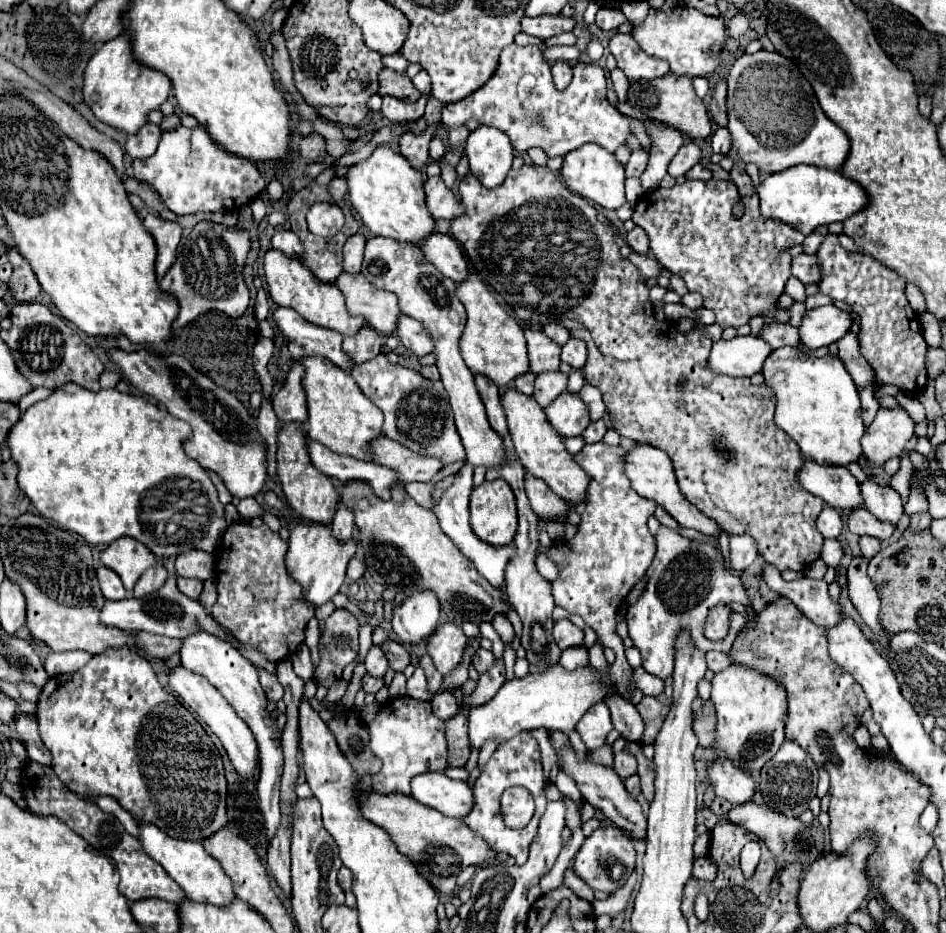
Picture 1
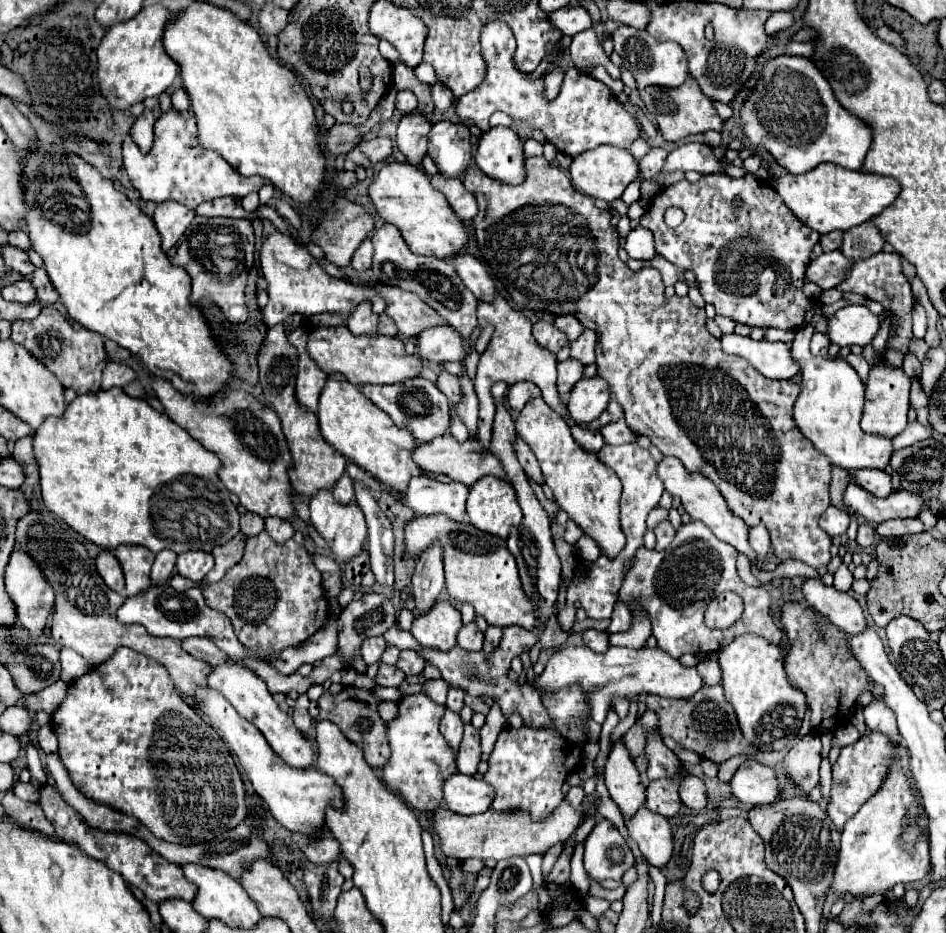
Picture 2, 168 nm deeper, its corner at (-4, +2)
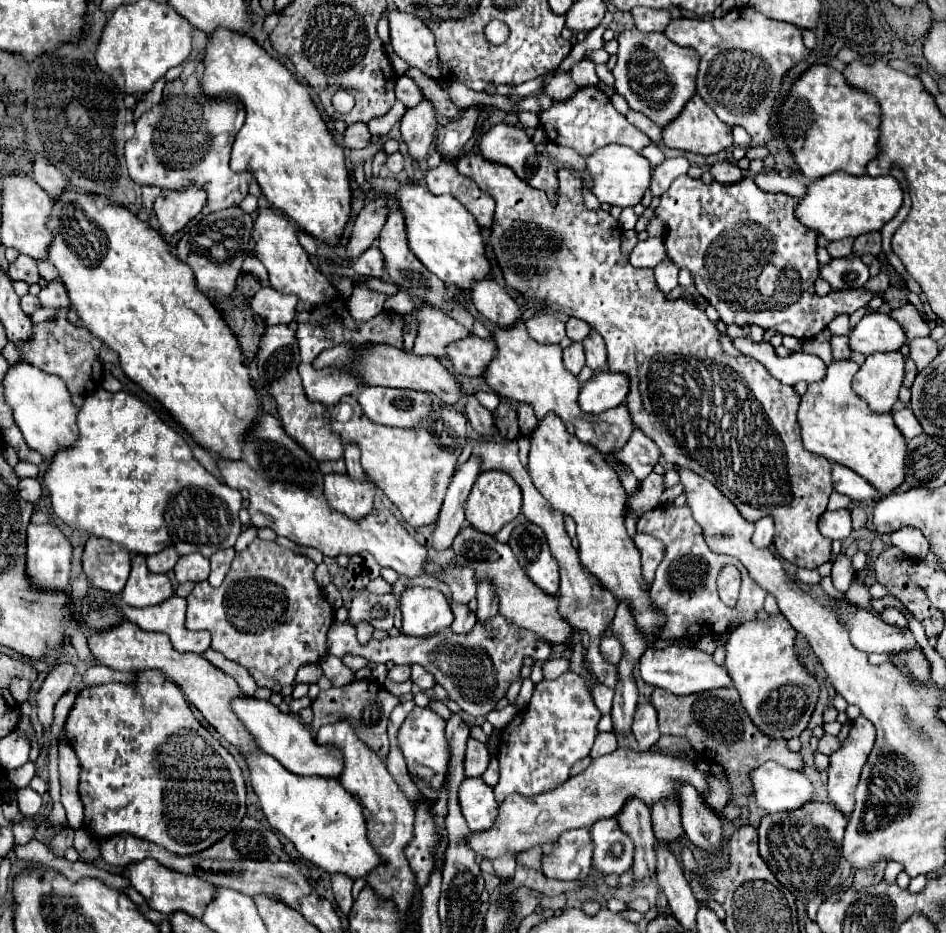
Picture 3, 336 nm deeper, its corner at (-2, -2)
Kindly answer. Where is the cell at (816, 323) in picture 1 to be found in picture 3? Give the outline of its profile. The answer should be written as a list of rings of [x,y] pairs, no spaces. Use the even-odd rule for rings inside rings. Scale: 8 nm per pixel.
[[[868,313],[850,335],[850,349],[864,355],[876,351],[898,351],[906,345],[904,327],[884,313]]]

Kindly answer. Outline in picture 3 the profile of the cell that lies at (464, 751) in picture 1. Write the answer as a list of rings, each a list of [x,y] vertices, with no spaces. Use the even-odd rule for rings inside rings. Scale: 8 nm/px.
[[[470,737],[466,747],[466,761],[464,761],[466,777],[480,777],[486,771],[488,763],[490,763],[490,753],[486,745]]]

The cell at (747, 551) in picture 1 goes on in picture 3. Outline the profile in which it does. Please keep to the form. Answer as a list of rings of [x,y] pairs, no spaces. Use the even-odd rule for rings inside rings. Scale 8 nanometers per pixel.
[[[762,517],[756,521],[756,531],[752,537],[752,543],[756,547],[770,547],[774,539],[774,519],[772,517]]]

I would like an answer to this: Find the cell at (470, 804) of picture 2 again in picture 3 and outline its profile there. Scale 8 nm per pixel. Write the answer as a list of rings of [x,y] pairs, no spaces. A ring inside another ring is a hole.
[[[480,777],[462,781],[460,807],[468,821],[468,827],[474,833],[492,829],[498,815],[498,803],[494,799],[492,787],[488,787]]]

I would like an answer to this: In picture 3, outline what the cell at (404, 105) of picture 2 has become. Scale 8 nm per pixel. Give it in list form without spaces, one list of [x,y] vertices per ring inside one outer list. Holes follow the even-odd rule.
[[[398,77],[396,99],[400,99],[406,107],[414,107],[424,99],[424,95],[422,95],[422,89],[410,77]]]

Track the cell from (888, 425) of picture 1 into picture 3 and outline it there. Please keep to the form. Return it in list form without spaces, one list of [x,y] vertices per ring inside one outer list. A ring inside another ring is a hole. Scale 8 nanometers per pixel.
[[[900,351],[872,353],[866,357],[864,365],[854,375],[852,389],[864,401],[868,401],[872,411],[884,413],[892,411],[892,405],[898,401],[902,379],[904,355]]]

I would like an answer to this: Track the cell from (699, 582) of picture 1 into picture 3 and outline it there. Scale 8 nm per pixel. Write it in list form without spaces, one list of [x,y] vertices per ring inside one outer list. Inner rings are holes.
[[[662,503],[656,509],[644,513],[638,521],[638,531],[644,531],[648,535],[660,537],[666,543],[666,555],[656,571],[650,597],[652,601],[666,613],[666,625],[662,629],[664,639],[672,637],[694,637],[694,635],[704,635],[714,629],[714,633],[724,633],[728,629],[728,621],[734,617],[740,617],[742,623],[748,619],[756,619],[756,613],[762,609],[766,591],[754,583],[754,579],[748,575],[744,565],[728,555],[718,555],[710,551],[702,537],[702,527],[694,521],[692,511],[688,505],[676,507],[674,503]],[[732,563],[738,567],[742,575],[742,589],[740,597],[734,609],[726,607],[716,589],[716,577],[722,565]]]

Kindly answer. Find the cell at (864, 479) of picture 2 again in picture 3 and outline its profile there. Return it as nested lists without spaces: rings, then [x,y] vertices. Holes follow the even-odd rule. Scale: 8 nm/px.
[[[834,463],[832,467],[832,487],[856,503],[876,499],[876,491],[872,491],[872,485],[868,485],[858,473],[852,473],[852,469],[838,463]]]

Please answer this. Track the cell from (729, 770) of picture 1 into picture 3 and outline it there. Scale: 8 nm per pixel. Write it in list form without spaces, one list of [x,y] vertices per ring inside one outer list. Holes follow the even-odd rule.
[[[774,761],[764,763],[756,773],[752,773],[754,799],[768,813],[800,809],[802,805],[814,801],[812,781],[794,769],[786,769]]]

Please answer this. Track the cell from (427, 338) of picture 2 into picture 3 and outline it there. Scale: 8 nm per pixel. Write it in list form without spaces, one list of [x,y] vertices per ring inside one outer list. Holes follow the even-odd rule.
[[[470,335],[448,347],[448,359],[454,363],[456,373],[468,377],[484,377],[490,361],[496,357],[496,341]]]

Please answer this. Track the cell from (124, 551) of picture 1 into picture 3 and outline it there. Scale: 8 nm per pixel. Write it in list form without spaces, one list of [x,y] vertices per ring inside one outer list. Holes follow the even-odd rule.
[[[144,555],[132,557],[132,571],[120,593],[124,605],[148,607],[172,597],[172,583],[166,575],[154,575],[144,565]]]

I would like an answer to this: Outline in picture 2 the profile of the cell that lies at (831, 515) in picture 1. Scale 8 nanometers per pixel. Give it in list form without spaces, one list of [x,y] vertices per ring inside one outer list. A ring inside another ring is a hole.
[[[830,505],[830,507],[822,513],[822,517],[820,517],[820,527],[822,527],[830,537],[834,537],[834,535],[844,535],[846,529],[848,529],[848,525],[850,525],[850,515],[848,515],[844,509],[838,509],[838,507],[834,507],[834,505]]]

